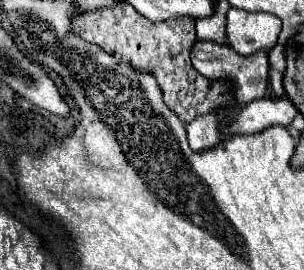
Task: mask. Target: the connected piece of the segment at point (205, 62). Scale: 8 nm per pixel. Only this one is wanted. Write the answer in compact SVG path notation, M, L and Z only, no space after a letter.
M198 41L196 47L192 49L192 63L202 75L208 75L212 79L230 79L232 81L232 93L236 95L236 107L234 109L240 109L254 99L270 97L268 54L264 51L259 51L250 57L244 57L244 55L236 55L236 51L232 51L228 45L218 45L212 41Z

